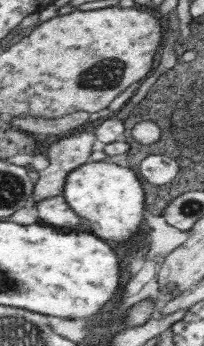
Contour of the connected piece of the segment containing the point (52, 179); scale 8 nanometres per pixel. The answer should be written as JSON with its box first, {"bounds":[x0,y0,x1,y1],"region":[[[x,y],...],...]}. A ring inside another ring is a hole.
{"bounds":[32,127,95,204],"region":[[[92,127],[64,138],[58,138],[48,151],[47,166],[40,170],[36,183],[33,184],[32,198],[35,204],[43,198],[60,195],[65,176],[70,170],[80,166],[89,158],[90,147],[95,141]]]}

